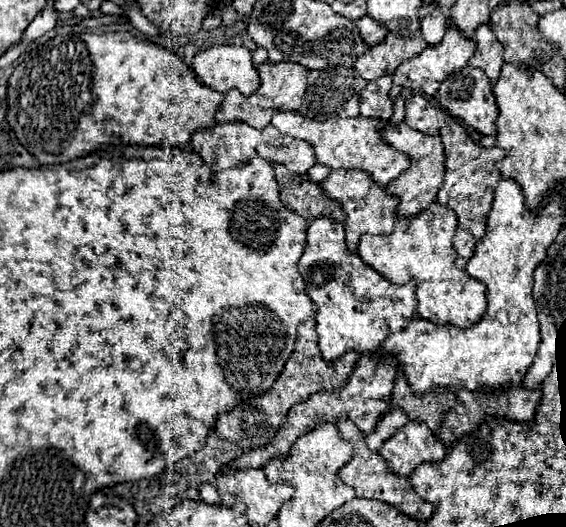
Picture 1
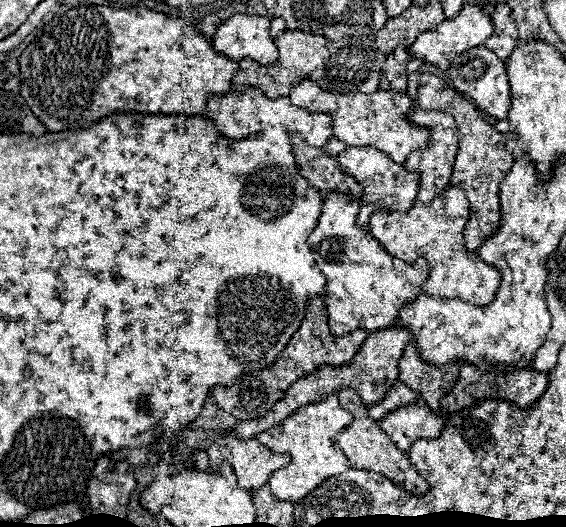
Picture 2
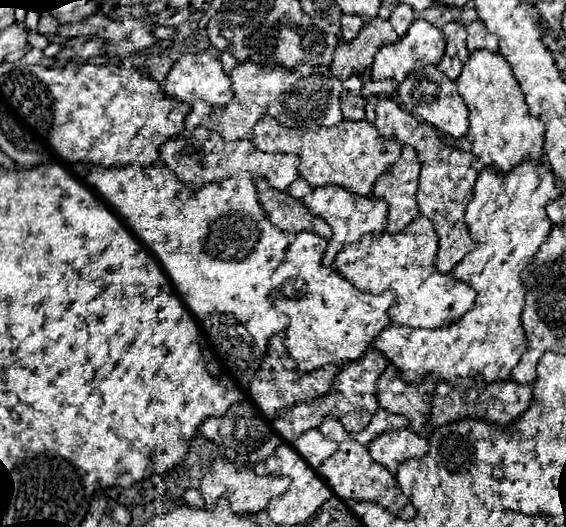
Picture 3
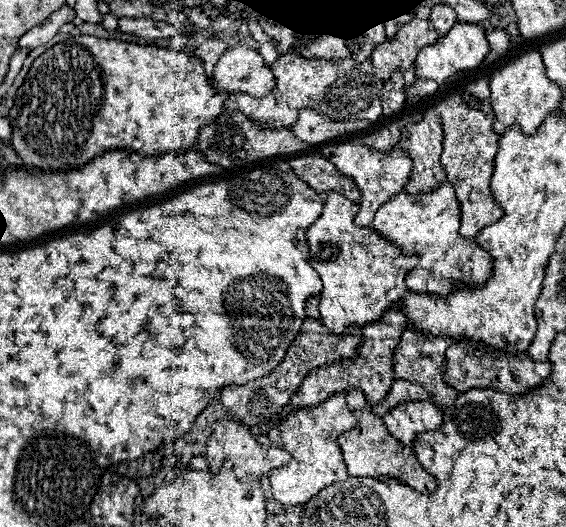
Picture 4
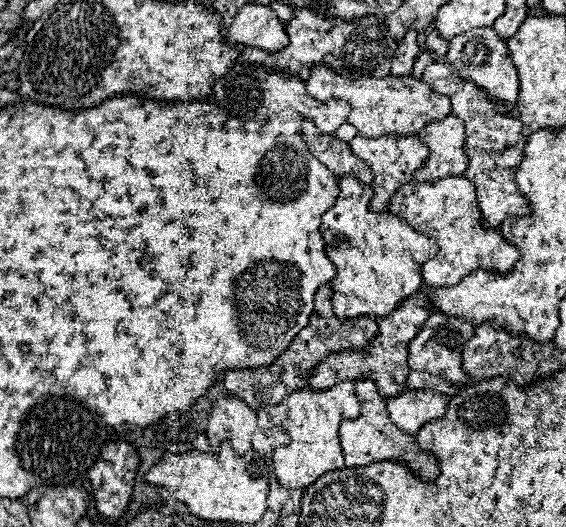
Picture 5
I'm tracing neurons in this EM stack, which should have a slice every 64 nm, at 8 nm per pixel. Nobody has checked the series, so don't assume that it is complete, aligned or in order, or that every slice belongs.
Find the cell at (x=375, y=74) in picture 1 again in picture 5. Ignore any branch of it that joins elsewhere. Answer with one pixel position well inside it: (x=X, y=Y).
(x=419, y=13)

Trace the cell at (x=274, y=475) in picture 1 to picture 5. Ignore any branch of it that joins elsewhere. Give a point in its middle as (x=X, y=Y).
(x=312, y=418)

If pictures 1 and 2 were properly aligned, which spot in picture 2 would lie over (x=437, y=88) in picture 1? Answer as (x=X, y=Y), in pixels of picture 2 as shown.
(x=451, y=71)

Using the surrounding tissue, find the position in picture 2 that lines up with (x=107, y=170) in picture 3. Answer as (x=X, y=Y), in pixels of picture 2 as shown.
(x=153, y=114)

